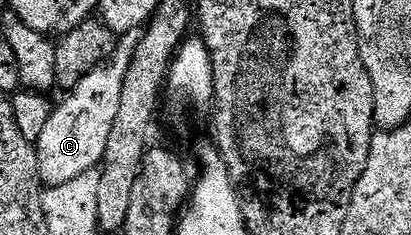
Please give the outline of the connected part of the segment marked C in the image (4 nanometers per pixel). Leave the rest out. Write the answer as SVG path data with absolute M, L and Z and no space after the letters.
M132 30L120 35L117 50L113 57L105 65L97 66L90 74L83 76L83 80L79 80L76 88L68 91L64 95L65 99L54 105L51 120L47 120L43 136L39 136L39 140L35 144L41 181L46 187L68 184L70 180L75 180L75 176L83 176L83 172L91 172L100 167L103 156L107 152L107 140L111 137L111 128L115 125L115 116L119 113L119 102L123 96L123 84L129 75L137 45L141 42L141 35L141 30Z

